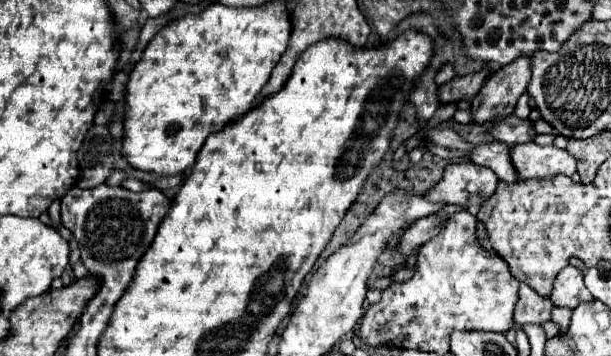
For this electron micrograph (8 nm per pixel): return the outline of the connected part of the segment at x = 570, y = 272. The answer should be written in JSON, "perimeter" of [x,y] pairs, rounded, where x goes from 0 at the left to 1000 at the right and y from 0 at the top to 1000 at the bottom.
{"perimeter":[[[928,744],[915,772],[908,778],[905,817],[899,829],[908,862],[928,862],[941,868],[948,851],[971,846],[971,829],[961,817],[954,795],[954,767],[935,744]]]}

